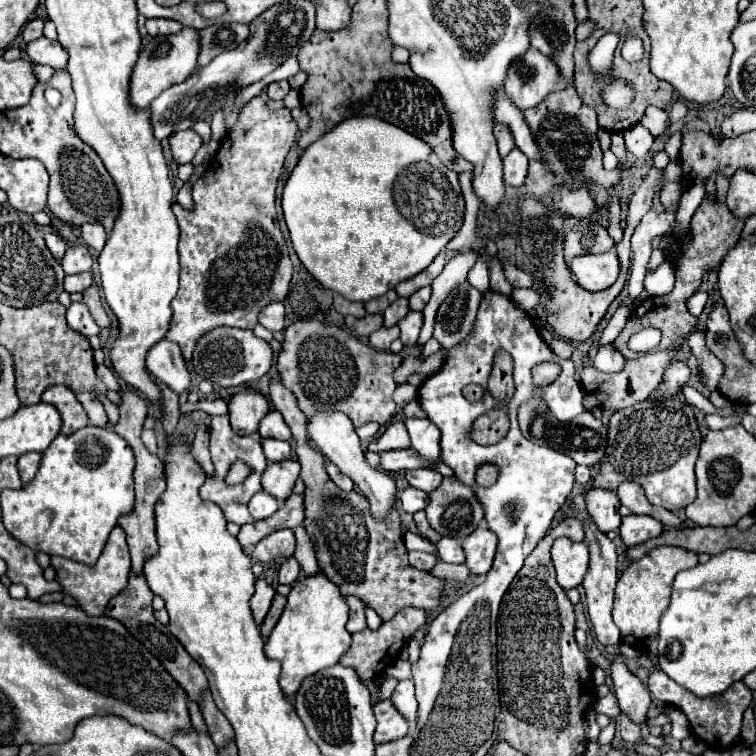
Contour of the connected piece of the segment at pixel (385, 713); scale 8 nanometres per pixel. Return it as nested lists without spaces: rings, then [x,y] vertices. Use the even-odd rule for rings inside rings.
[[[382,700],[382,702],[374,704],[374,716],[378,720],[378,728],[374,734],[376,744],[392,742],[392,740],[398,740],[408,734],[406,718],[402,718],[402,714],[398,714],[398,710],[394,708],[394,704],[390,700]]]

